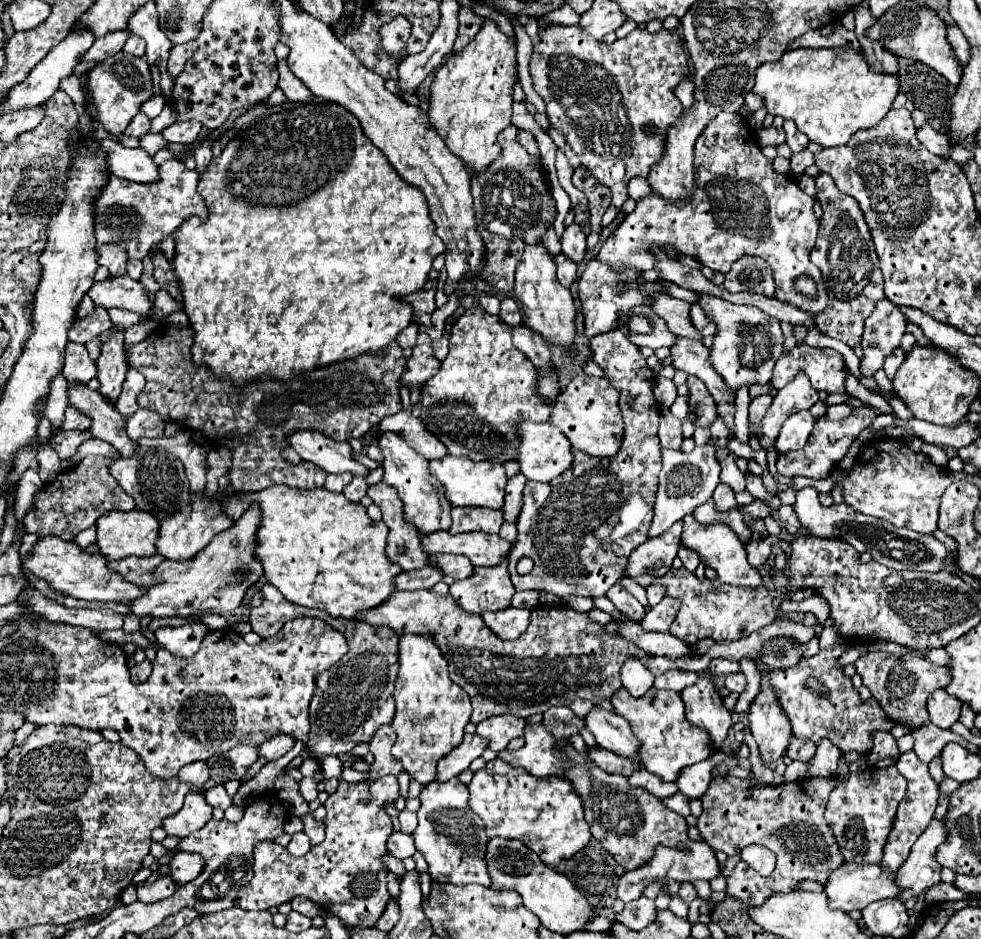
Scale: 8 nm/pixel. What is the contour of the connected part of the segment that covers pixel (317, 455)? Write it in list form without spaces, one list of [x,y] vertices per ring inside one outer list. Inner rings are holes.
[[[294,431],[294,435],[288,437],[288,443],[290,443],[290,447],[296,453],[300,453],[300,457],[304,461],[314,463],[316,467],[320,467],[326,473],[346,473],[346,471],[350,471],[352,475],[362,475],[362,477],[366,477],[366,473],[368,473],[368,469],[364,465],[360,465],[358,461],[354,461],[352,449],[350,449],[350,445],[346,441],[328,439],[326,435],[322,435],[318,431]]]

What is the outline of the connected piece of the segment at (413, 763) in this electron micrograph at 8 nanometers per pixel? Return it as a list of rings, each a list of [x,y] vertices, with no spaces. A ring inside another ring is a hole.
[[[404,635],[400,637],[398,657],[400,671],[394,691],[396,715],[392,721],[398,739],[392,747],[392,755],[402,763],[404,771],[408,771],[420,785],[426,785],[436,777],[436,763],[462,743],[472,705],[466,691],[450,683],[446,659],[442,659],[442,653],[434,647],[434,639],[426,635]]]

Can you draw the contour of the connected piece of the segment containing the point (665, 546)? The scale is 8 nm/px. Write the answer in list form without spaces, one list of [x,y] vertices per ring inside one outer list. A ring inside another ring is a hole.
[[[682,521],[674,523],[670,531],[664,531],[658,539],[648,539],[642,543],[628,559],[624,567],[624,577],[636,581],[640,587],[648,587],[654,579],[666,575],[672,567],[672,561],[680,549],[678,535],[682,533]]]

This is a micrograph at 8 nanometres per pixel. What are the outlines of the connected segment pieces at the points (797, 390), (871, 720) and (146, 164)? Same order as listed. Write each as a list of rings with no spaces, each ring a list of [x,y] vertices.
[[[798,375],[798,379],[794,379],[784,389],[780,389],[776,393],[766,417],[762,419],[762,427],[756,435],[762,449],[766,449],[766,451],[774,449],[776,437],[778,437],[784,421],[802,409],[810,409],[814,403],[818,403],[818,399],[820,399],[818,391],[814,387],[810,387],[810,381],[806,379],[806,375]]]
[[[824,627],[820,633],[820,651],[814,657],[804,657],[798,667],[770,673],[770,683],[792,723],[792,731],[802,741],[818,745],[822,739],[832,741],[842,753],[872,749],[872,735],[876,731],[890,731],[894,721],[886,719],[878,699],[860,699],[852,681],[844,675],[838,659],[848,651],[848,643],[836,627]]]
[[[88,139],[88,147],[90,149],[102,147],[108,153],[110,173],[114,173],[120,179],[128,179],[128,181],[136,181],[136,183],[156,183],[156,181],[160,181],[158,165],[140,147],[128,149],[128,147],[120,145],[118,141],[112,141],[112,139],[104,139],[104,141]]]

